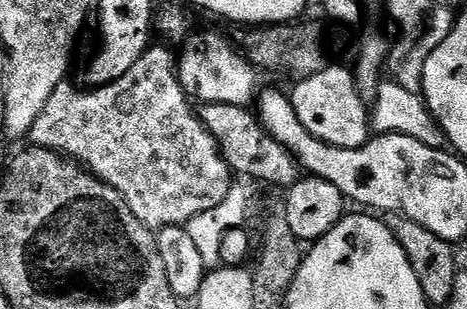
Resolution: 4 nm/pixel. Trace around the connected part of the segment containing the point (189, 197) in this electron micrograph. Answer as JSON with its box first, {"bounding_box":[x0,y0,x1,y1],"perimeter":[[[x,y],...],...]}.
{"bounding_box":[27,45,231,233],"perimeter":[[[165,45],[150,46],[113,83],[105,83],[101,87],[82,90],[82,95],[72,87],[71,82],[64,81],[60,83],[54,92],[51,93],[51,97],[48,98],[43,111],[39,113],[39,117],[35,119],[35,123],[27,136],[28,142],[32,146],[45,147],[49,151],[56,151],[57,154],[64,155],[66,159],[72,159],[74,163],[84,167],[94,178],[101,179],[108,187],[115,189],[119,193],[119,197],[123,197],[127,209],[131,209],[131,213],[137,220],[154,233],[163,230],[164,227],[185,227],[191,221],[191,217],[199,217],[199,213],[203,213],[207,209],[215,209],[215,205],[219,205],[219,201],[223,201],[223,197],[227,197],[231,186],[231,172],[229,167],[225,163],[221,151],[217,148],[217,142],[207,133],[204,125],[201,124],[201,119],[198,118],[194,108],[191,106],[190,100],[181,87],[181,82],[177,80],[175,55],[174,52],[172,55],[169,51],[172,50]]]}

